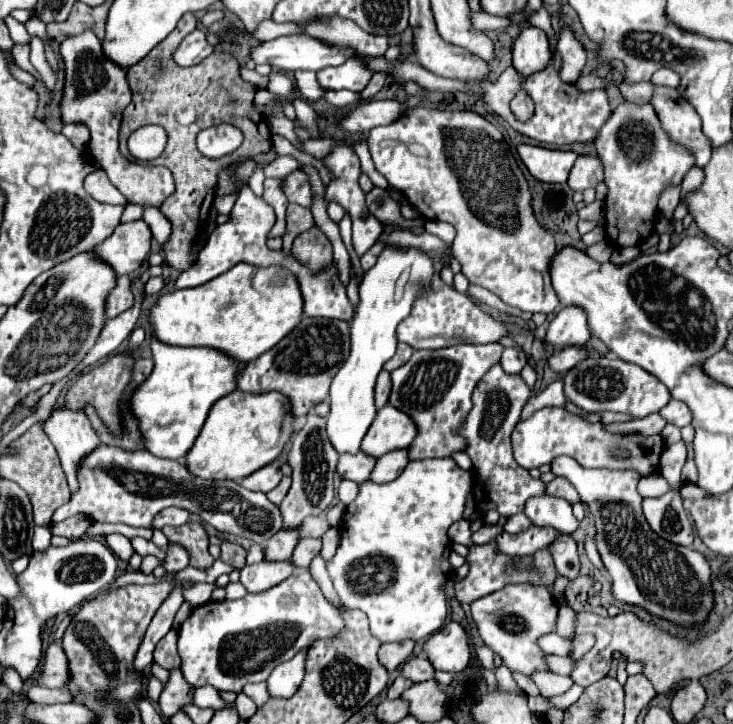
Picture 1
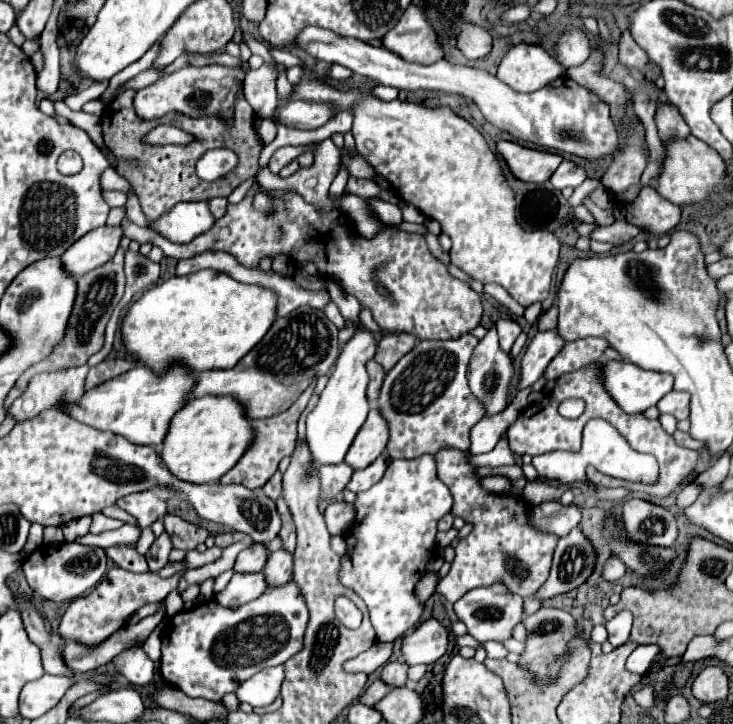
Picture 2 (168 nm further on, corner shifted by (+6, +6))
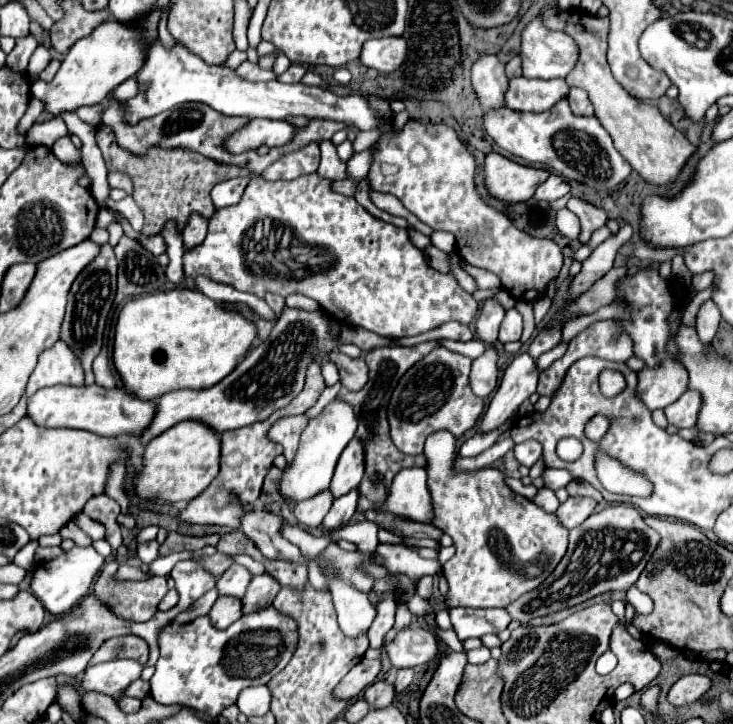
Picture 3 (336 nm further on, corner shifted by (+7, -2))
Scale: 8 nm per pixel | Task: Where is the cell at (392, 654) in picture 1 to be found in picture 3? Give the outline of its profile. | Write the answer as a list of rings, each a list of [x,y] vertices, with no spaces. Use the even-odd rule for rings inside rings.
[[[362,659],[356,667],[352,667],[352,671],[348,671],[348,675],[336,685],[334,689],[334,697],[336,699],[344,699],[350,701],[356,695],[360,695],[368,685],[372,685],[376,681],[380,673],[380,659],[368,661]]]

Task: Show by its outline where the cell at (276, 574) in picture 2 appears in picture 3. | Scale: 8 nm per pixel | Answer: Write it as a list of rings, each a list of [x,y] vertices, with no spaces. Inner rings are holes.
[[[258,575],[252,577],[246,595],[242,597],[242,613],[252,613],[264,607],[272,605],[272,599],[276,597],[276,593],[280,591],[280,585],[276,581],[272,581],[270,575]]]

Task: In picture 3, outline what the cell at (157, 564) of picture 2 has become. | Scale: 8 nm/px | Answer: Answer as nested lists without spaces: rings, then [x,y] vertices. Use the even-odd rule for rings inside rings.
[[[152,539],[152,541],[146,541],[146,543],[140,543],[138,545],[138,557],[144,561],[144,563],[152,563],[156,557],[158,557],[158,541]]]

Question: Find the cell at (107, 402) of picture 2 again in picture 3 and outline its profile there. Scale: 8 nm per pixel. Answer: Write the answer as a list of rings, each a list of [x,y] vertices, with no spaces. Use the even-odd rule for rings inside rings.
[[[54,385],[44,387],[26,399],[26,415],[42,427],[68,427],[68,429],[84,429],[104,437],[116,437],[120,433],[134,433],[148,425],[152,419],[152,403],[140,403],[140,399],[132,399],[124,395],[122,387],[104,389],[100,385],[82,385],[82,387],[68,387],[68,385]]]

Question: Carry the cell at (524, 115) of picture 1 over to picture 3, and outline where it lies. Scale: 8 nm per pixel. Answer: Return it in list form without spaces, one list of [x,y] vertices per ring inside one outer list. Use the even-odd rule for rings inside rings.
[[[510,79],[506,105],[512,111],[530,111],[530,113],[542,113],[554,107],[558,101],[568,97],[570,87],[564,79]]]

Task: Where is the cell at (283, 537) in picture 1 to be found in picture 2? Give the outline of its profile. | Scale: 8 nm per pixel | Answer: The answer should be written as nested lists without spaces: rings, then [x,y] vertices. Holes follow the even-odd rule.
[[[253,543],[251,547],[243,549],[237,555],[233,569],[239,573],[257,573],[263,571],[265,563],[267,563],[267,547],[263,543]]]

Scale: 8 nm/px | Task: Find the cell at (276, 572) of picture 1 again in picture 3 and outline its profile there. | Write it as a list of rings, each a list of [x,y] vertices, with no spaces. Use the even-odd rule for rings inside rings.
[[[218,597],[214,607],[208,613],[212,625],[216,629],[224,629],[228,625],[232,625],[236,619],[242,617],[242,607],[240,607],[240,599],[228,599],[228,597]]]

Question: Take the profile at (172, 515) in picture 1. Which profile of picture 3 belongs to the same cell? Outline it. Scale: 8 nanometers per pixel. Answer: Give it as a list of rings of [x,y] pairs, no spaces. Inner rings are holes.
[[[94,495],[92,499],[86,501],[82,513],[88,515],[90,519],[102,523],[106,527],[106,535],[108,535],[108,527],[116,527],[118,503],[106,495]]]

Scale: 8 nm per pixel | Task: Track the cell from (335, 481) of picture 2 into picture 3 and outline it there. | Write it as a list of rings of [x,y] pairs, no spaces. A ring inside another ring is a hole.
[[[322,491],[320,495],[304,501],[304,503],[298,503],[294,507],[294,517],[306,525],[306,527],[320,527],[324,515],[328,513],[330,505],[332,505],[332,493],[330,491]]]

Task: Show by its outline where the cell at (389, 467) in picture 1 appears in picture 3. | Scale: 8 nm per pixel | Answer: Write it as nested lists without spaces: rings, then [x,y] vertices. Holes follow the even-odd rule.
[[[352,489],[350,493],[342,495],[340,499],[334,499],[328,515],[322,521],[322,527],[326,531],[334,531],[334,529],[344,527],[352,519],[352,515],[354,515],[356,503],[358,503],[358,489]]]

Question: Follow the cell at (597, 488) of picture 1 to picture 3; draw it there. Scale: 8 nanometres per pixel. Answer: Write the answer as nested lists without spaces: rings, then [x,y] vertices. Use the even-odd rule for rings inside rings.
[[[546,469],[542,477],[546,481],[546,487],[552,491],[566,487],[572,481],[572,475],[568,475],[568,471],[564,471],[564,469]]]

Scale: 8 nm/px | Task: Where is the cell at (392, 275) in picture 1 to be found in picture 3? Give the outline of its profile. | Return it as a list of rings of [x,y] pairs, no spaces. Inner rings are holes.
[[[332,401],[318,417],[310,419],[308,427],[302,431],[300,447],[294,455],[294,459],[284,467],[278,491],[284,499],[292,499],[294,503],[300,503],[304,499],[310,499],[312,495],[318,495],[328,489],[328,483],[332,479],[332,471],[336,467],[336,459],[348,445],[348,441],[354,437],[356,431],[356,415],[352,407],[340,401]]]

